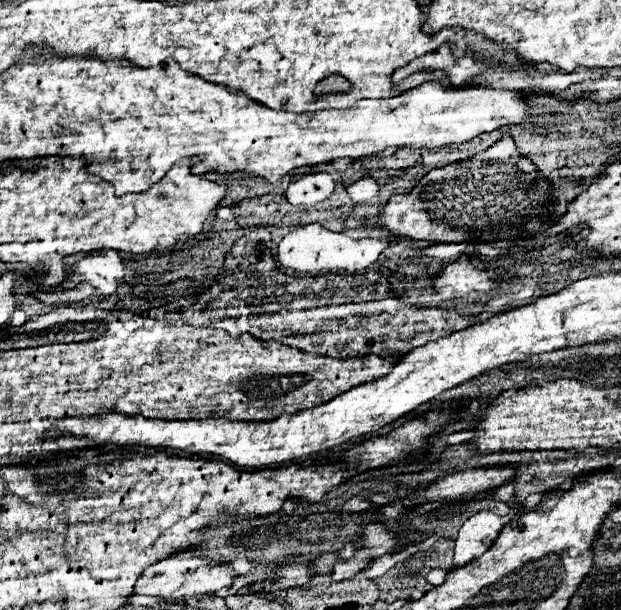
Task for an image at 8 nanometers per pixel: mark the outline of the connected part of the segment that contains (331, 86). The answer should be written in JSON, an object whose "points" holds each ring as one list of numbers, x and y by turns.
{"points":[[330,76,318,84,320,92,346,92,348,88,348,80,344,80,342,76]]}

